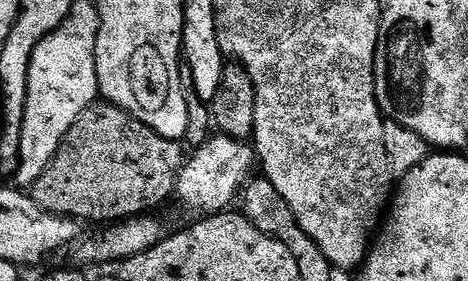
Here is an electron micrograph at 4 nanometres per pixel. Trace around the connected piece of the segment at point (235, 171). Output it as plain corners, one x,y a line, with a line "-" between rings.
221,134
211,135
202,147
195,151
194,157
187,159
182,165
182,171
178,174
178,186
176,189
177,199
182,199
190,208
203,208
203,213
217,214
225,212
231,207
230,204
239,199
244,185
251,179
252,173
256,168
256,153
249,143
245,140
237,139
233,136
223,136

